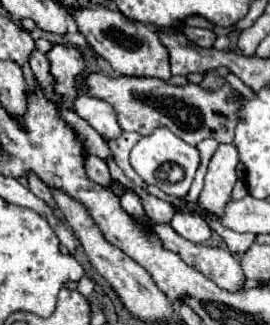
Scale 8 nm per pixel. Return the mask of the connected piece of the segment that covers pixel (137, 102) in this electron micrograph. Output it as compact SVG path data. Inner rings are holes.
M92 72L92 74L86 74L86 80L84 80L84 88L88 92L88 96L94 96L94 98L100 98L104 102L108 102L114 110L116 110L116 116L118 116L118 124L124 132L138 132L140 136L148 136L152 134L156 128L170 128L176 136L180 136L184 142L196 146L198 142L206 140L206 138L214 138L218 142L232 142L232 136L234 136L234 128L236 124L240 122L236 112L238 108L242 106L242 102L228 102L228 94L234 92L234 88L230 84L224 84L224 88L218 88L216 92L204 92L204 88L200 88L198 84L186 84L184 88L182 86L172 86L172 84L166 84L164 80L156 80L156 78L130 78L130 76L118 76L118 78L110 78L110 76L104 76L100 72Z

